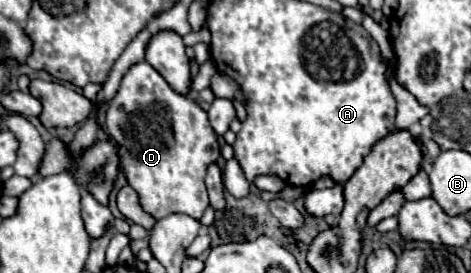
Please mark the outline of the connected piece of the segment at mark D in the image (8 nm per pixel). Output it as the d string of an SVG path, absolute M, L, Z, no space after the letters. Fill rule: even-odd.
M138 61L126 71L118 93L110 101L106 111L106 127L110 139L116 141L120 149L122 171L128 177L130 187L140 195L144 211L156 219L168 217L172 213L186 213L194 219L202 217L204 209L208 207L208 193L204 185L206 167L220 157L220 147L216 133L208 123L208 115L198 103L188 101L184 95L176 93L148 61Z

